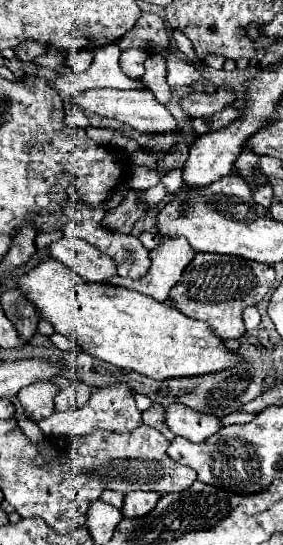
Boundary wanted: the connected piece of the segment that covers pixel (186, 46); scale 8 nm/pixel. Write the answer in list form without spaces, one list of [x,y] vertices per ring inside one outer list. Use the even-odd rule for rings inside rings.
[[[172,31],[173,38],[176,41],[178,49],[185,53],[190,61],[197,62],[196,64],[201,64],[202,61],[197,57],[197,55],[195,55],[191,41],[189,41],[189,39],[187,39],[187,37],[185,37],[185,35],[183,35],[183,33],[181,33],[180,31]]]

